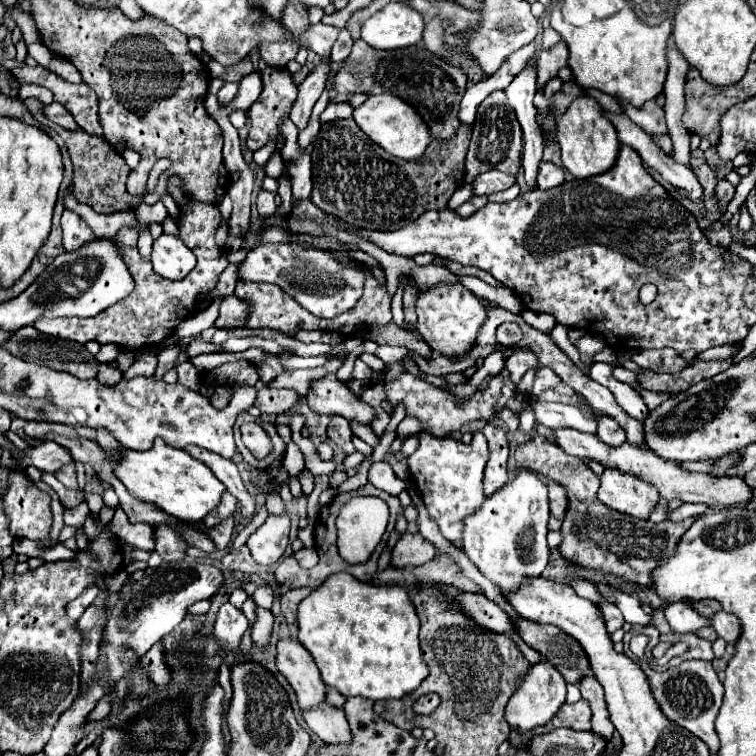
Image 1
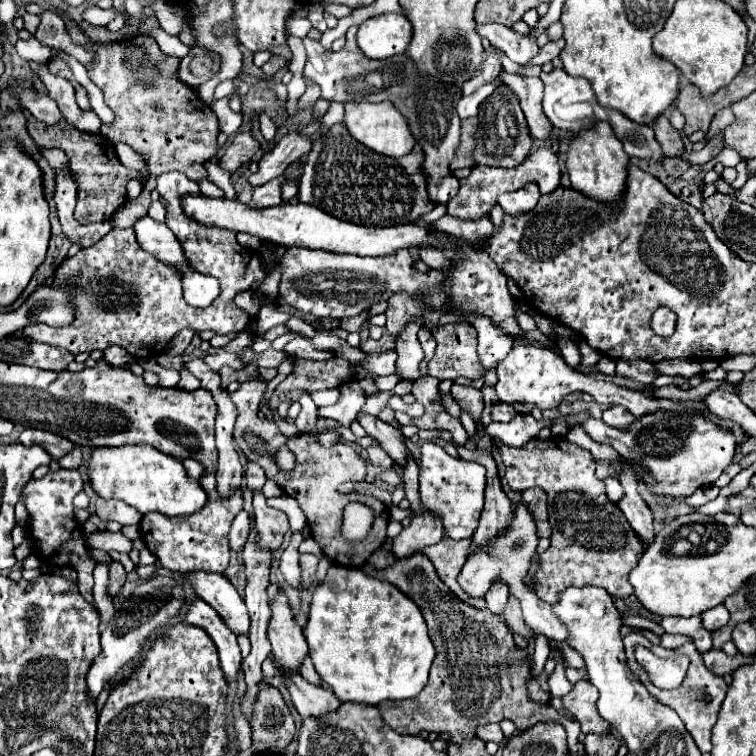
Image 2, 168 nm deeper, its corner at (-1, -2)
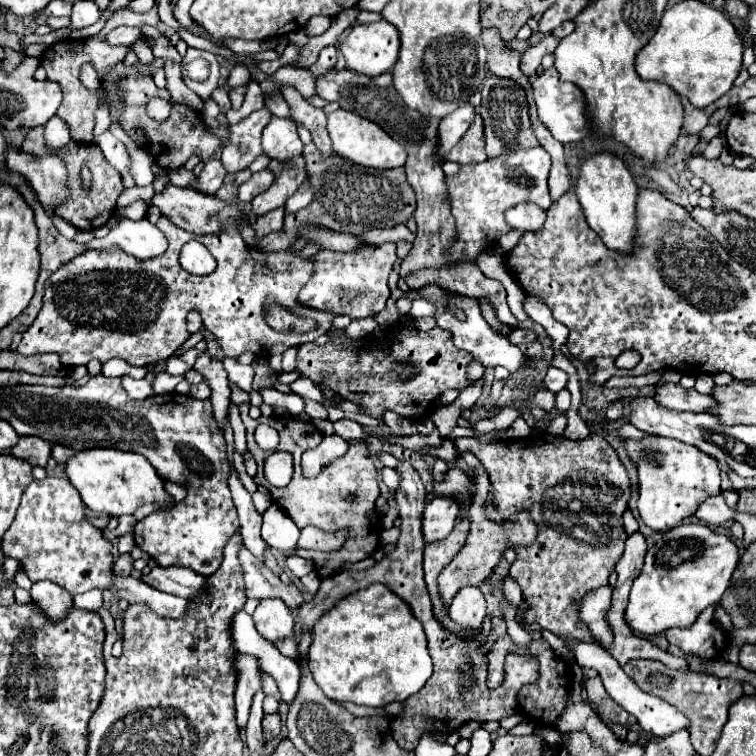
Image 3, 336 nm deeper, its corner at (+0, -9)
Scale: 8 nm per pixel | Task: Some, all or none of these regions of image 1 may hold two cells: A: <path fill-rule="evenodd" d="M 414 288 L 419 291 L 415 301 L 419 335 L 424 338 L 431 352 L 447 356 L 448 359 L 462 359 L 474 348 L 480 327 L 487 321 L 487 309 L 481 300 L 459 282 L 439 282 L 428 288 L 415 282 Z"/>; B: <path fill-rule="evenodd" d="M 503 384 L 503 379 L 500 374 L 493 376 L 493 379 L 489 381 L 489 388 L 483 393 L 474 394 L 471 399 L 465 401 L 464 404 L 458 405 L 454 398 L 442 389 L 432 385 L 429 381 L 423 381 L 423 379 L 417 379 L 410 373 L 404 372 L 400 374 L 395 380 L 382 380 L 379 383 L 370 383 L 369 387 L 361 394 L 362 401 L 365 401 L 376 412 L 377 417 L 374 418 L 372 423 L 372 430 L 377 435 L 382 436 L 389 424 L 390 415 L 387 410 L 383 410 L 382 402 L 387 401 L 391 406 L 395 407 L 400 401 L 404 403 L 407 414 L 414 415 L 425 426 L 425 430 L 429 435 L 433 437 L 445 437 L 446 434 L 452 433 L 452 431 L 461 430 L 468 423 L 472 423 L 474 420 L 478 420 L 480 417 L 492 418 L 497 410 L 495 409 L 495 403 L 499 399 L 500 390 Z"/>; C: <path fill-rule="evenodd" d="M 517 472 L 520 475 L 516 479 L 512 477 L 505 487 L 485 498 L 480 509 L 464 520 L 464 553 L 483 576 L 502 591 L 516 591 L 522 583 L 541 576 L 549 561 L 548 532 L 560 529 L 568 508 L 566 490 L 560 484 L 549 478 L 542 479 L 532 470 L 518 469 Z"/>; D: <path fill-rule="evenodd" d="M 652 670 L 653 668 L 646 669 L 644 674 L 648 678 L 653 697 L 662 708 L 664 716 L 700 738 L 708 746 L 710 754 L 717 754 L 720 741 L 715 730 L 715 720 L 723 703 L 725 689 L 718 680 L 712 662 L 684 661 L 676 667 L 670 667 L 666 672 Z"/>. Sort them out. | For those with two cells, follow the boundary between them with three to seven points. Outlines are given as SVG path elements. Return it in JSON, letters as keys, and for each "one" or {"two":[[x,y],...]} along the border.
{"A":"one","B":"one","C":{"two":[[544,479],[549,508],[549,518],[547,521],[547,528],[549,530]]},"D":"one"}

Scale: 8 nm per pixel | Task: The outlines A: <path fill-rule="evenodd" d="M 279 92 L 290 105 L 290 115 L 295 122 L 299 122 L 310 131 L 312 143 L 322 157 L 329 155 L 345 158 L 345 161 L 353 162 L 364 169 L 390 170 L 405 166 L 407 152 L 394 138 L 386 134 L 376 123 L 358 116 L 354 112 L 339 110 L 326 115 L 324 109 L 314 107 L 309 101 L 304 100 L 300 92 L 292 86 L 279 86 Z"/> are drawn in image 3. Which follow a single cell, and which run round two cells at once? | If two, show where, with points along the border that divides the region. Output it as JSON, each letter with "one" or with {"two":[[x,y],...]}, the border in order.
{"A":{"two":[[327,115],[325,129],[330,142],[331,154]]}}

